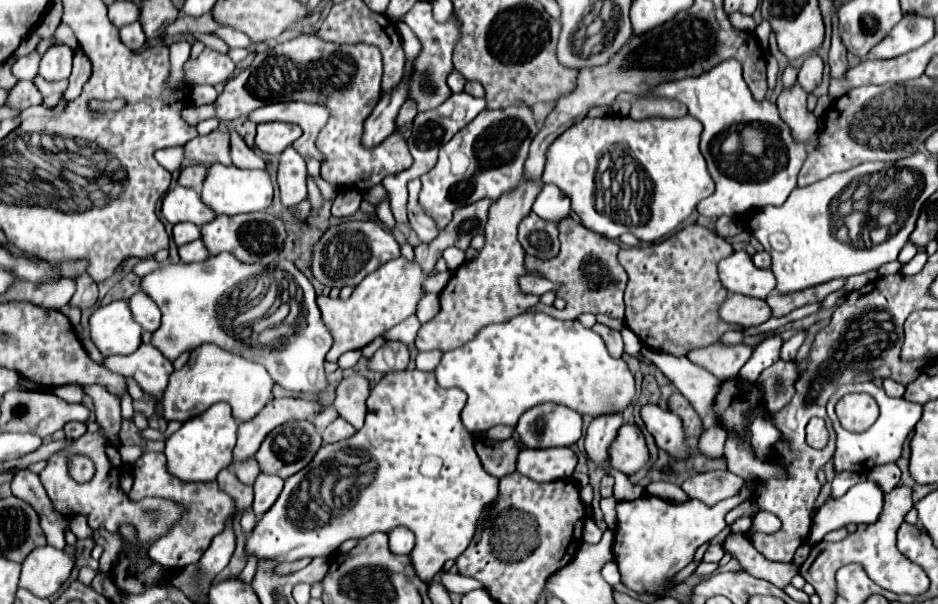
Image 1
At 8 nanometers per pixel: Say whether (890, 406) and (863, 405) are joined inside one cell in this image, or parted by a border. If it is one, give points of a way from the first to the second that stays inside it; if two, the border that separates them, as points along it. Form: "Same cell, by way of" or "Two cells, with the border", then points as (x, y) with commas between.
Two cells, with the border (855, 432), (866, 431), (878, 419), (880, 409), (876, 399), (865, 392), (852, 392), (846, 394), (836, 404), (836, 407)

